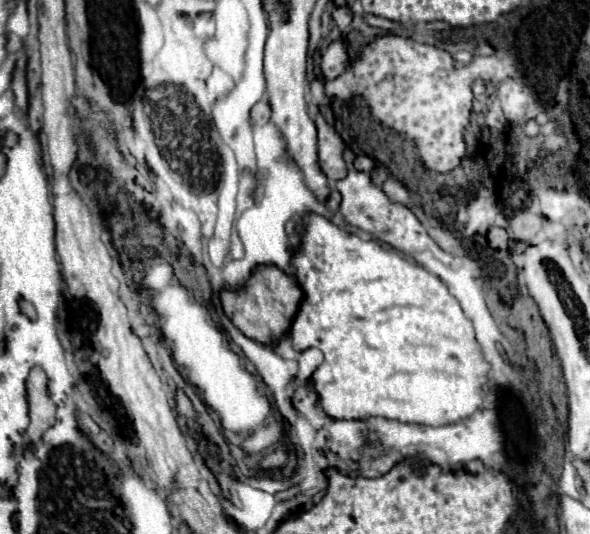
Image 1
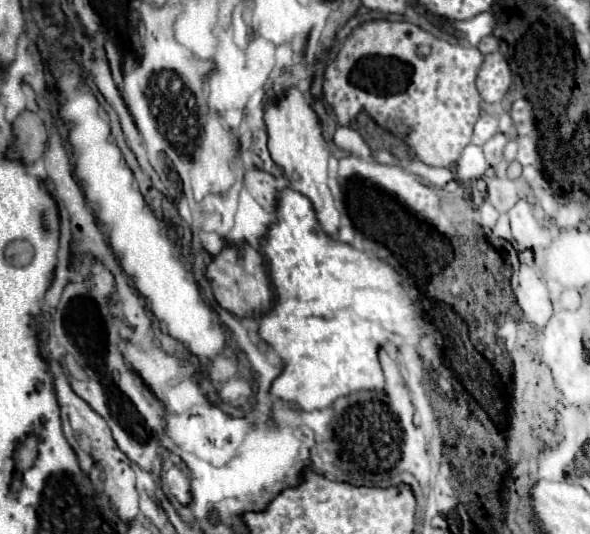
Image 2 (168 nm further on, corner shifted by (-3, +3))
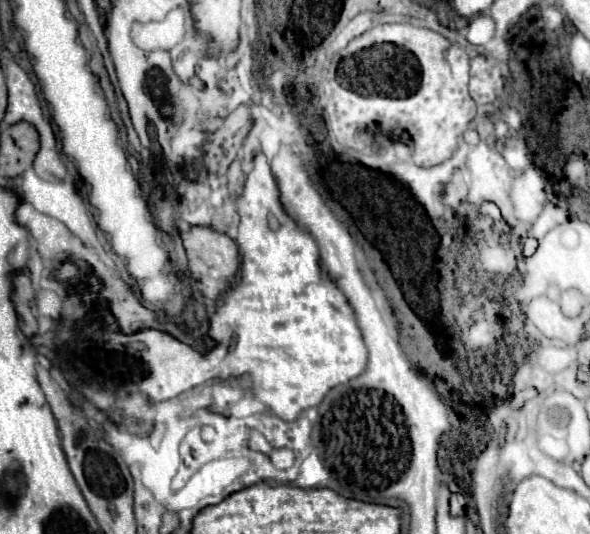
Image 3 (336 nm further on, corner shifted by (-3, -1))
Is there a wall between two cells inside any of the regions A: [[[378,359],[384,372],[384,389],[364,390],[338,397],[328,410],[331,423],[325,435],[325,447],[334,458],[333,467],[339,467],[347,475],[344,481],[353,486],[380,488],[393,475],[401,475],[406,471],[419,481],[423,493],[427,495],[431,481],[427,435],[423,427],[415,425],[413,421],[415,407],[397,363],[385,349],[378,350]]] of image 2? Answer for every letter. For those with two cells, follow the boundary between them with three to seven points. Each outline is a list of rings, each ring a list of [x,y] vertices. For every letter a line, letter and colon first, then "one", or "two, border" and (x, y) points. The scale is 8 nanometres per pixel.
A: one

